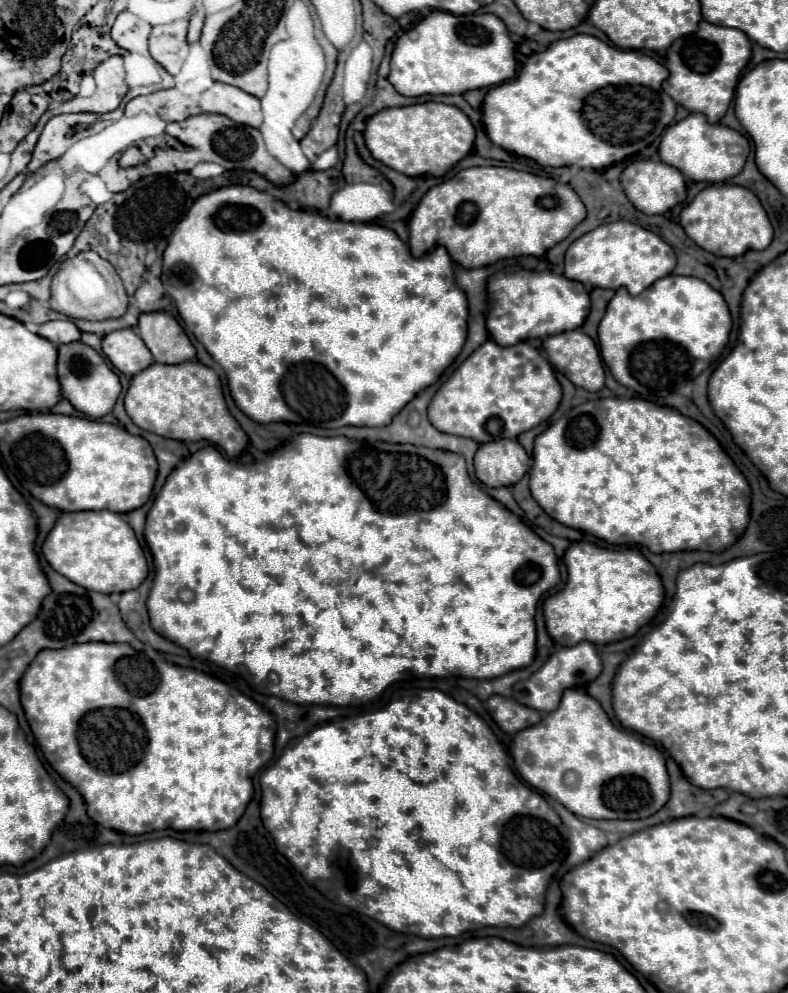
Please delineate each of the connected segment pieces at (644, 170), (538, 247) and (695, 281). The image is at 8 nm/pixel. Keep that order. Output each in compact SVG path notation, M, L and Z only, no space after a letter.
M635 160L635 162L627 164L625 170L621 172L621 184L623 184L625 194L631 200L631 204L645 214L665 214L675 204L681 204L687 196L683 174L665 162Z
M473 166L429 188L421 198L409 218L409 248L413 256L423 256L435 246L447 246L449 256L463 268L481 268L505 258L541 256L547 248L561 242L583 218L585 206L567 184L503 166Z
M669 274L659 278L639 296L631 296L625 288L619 288L611 298L603 320L599 322L599 348L603 362L609 366L615 380L627 388L633 388L641 398L655 402L699 376L711 362L717 360L723 346L729 340L731 316L723 296L713 290L705 280L691 276Z

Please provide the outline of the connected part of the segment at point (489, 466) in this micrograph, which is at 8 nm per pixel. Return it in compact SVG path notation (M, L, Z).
M509 438L481 444L475 454L475 474L485 486L511 486L523 478L531 464L523 446Z

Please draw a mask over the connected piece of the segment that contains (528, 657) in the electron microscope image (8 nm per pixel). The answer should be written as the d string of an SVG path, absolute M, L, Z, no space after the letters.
M297 434L289 444L267 452L265 460L255 460L251 464L231 462L213 446L201 448L175 466L171 476L167 476L165 486L147 514L145 540L155 564L155 578L147 596L151 628L163 638L185 648L191 656L201 656L225 670L247 674L249 682L265 694L279 696L295 704L365 704L381 696L393 682L443 676L497 678L507 670L529 666L535 654L533 616L537 602L559 582L553 546L525 526L519 516L481 490L469 478L465 458L461 454L413 444L369 444L345 436L323 438L315 434Z

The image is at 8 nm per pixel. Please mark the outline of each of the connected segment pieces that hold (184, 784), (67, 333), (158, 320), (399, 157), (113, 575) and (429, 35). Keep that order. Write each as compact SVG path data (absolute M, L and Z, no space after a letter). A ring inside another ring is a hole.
M85 642L59 650L41 650L25 670L21 682L21 706L29 720L31 732L51 768L71 786L79 790L85 800L87 814L101 826L127 835L141 835L153 830L225 830L231 828L245 812L253 794L253 776L273 758L275 720L269 710L241 694L239 690L205 672L193 668L181 668L165 660L151 660L145 652L131 648L129 644Z
M51 320L51 322L45 322L39 326L39 336L47 338L51 344L59 346L59 344L69 344L69 342L75 342L81 338L81 332L79 328L69 322L69 320Z
M147 312L139 316L139 336L151 350L155 362L179 364L195 360L195 348L179 322L167 312Z
M423 102L401 108L383 108L369 116L363 130L371 156L405 176L443 176L473 150L475 130L457 108L441 102Z
M85 510L77 514L61 512L53 530L47 534L41 552L53 570L71 582L101 594L133 590L149 572L135 532L121 514L113 514L111 510Z
M431 12L413 30L405 32L393 50L389 82L403 96L423 96L423 94L463 94L475 88L487 88L501 84L515 76L513 42L505 24L493 14L465 14L455 16L449 12Z

